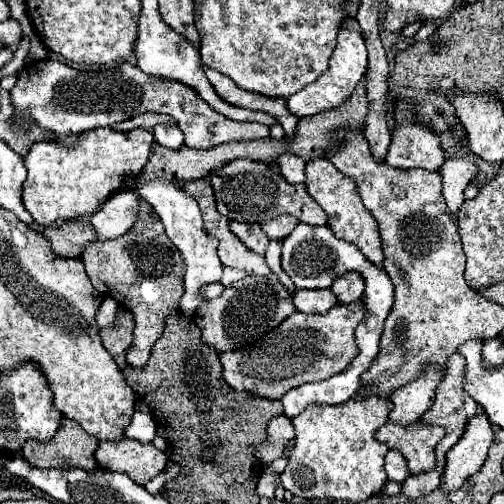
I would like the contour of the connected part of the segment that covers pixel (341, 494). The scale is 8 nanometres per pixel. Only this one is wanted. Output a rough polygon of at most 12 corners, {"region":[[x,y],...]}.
{"region":[[392,401],[318,403],[292,419],[280,475],[304,499],[382,493]]}

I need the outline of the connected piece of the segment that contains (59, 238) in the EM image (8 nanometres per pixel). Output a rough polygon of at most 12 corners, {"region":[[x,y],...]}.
{"region":[[88,221],[62,227],[36,227],[52,251],[80,259],[80,251],[98,237]]}

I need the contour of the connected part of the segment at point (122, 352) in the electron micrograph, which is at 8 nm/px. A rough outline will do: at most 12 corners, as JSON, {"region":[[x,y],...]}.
{"region":[[120,307],[120,323],[100,331],[102,345],[120,369],[132,343],[132,313]]}

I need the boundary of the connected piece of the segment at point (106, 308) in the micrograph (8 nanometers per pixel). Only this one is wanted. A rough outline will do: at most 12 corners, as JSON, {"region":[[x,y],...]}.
{"region":[[106,297],[98,311],[98,327],[114,323],[118,303]]}

